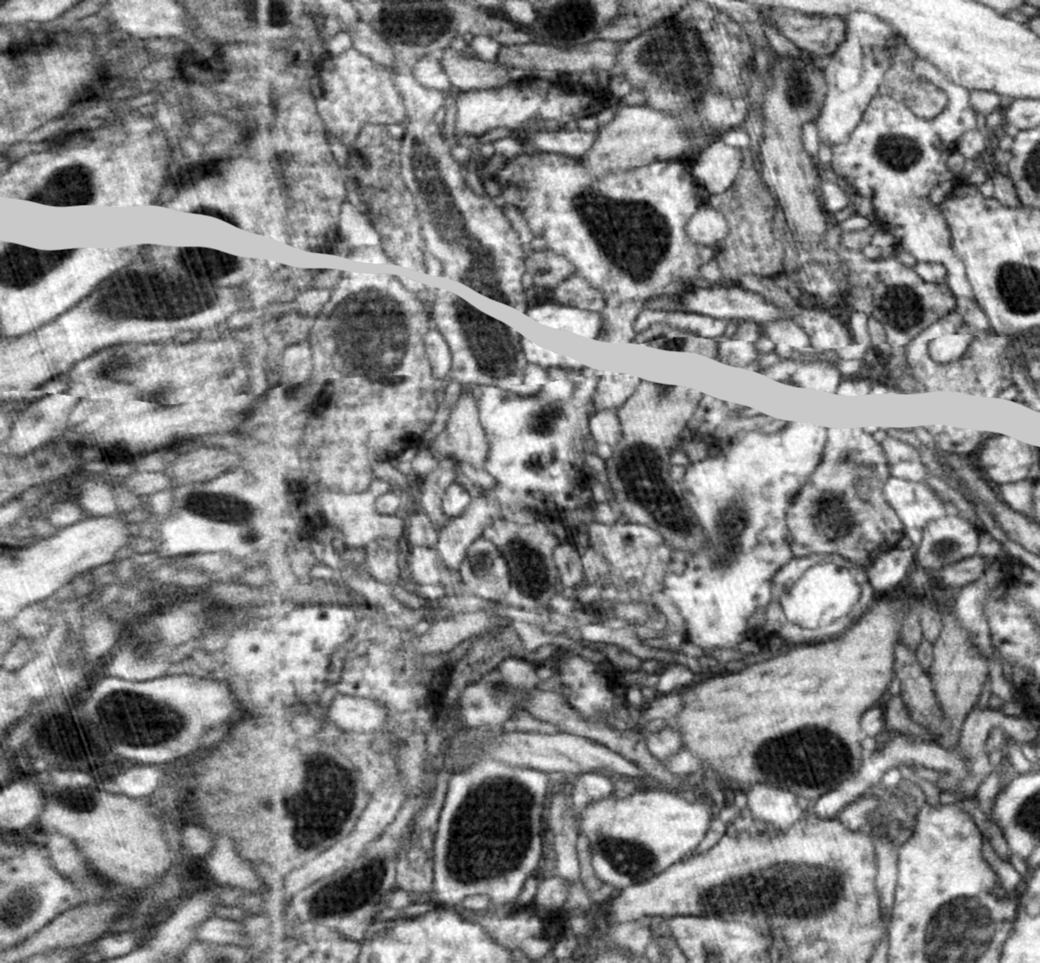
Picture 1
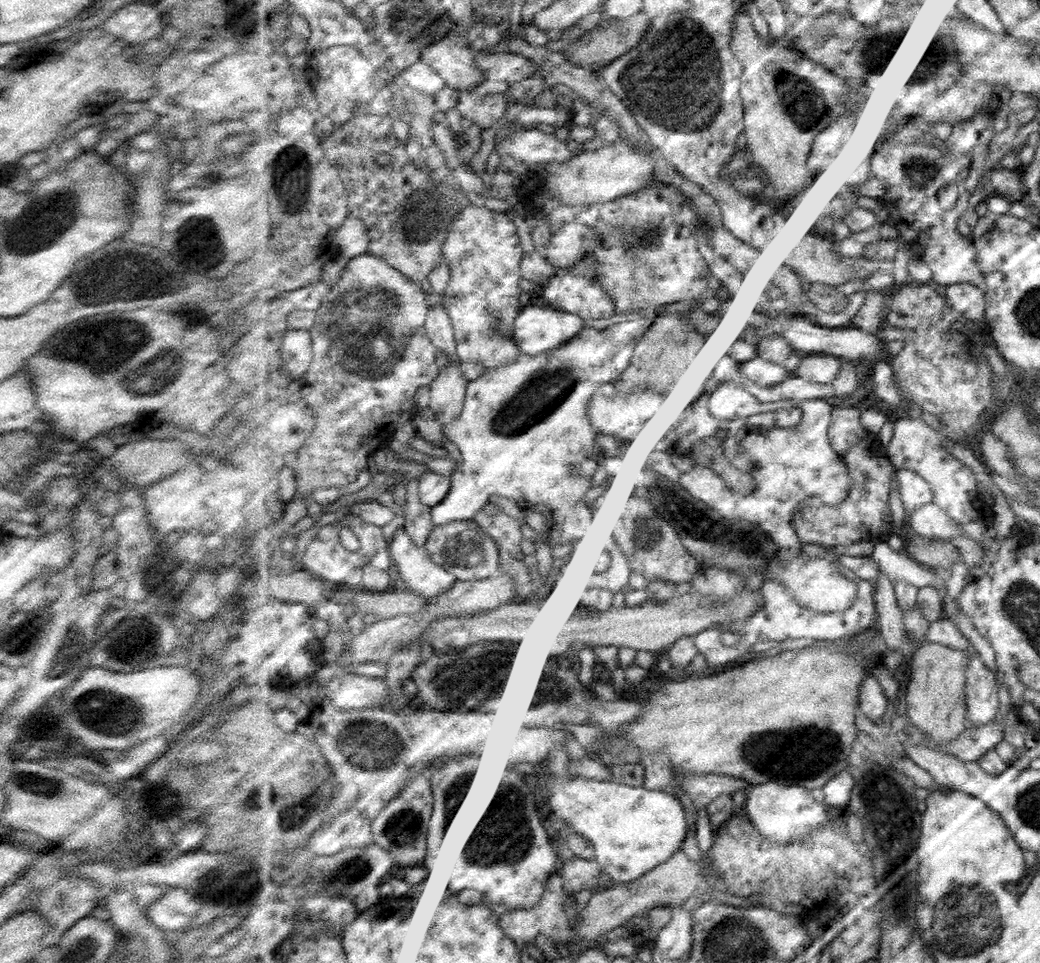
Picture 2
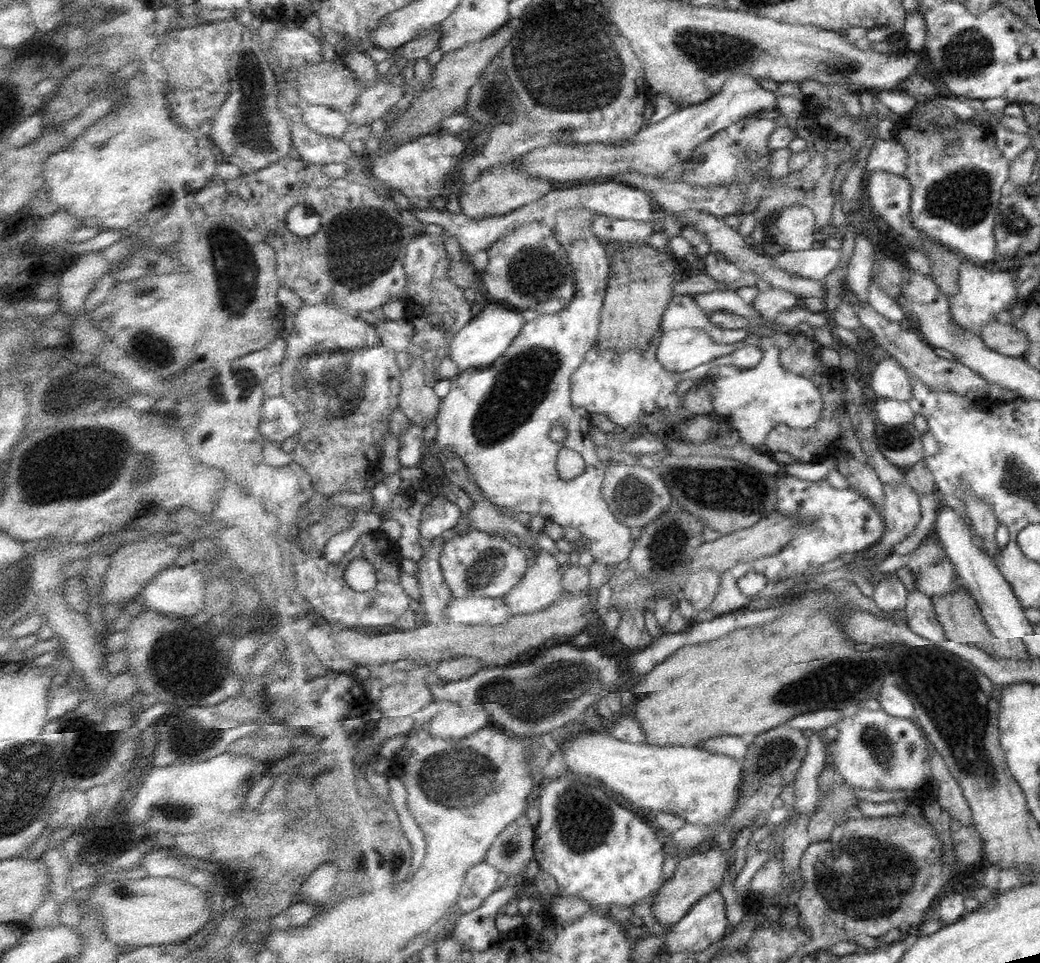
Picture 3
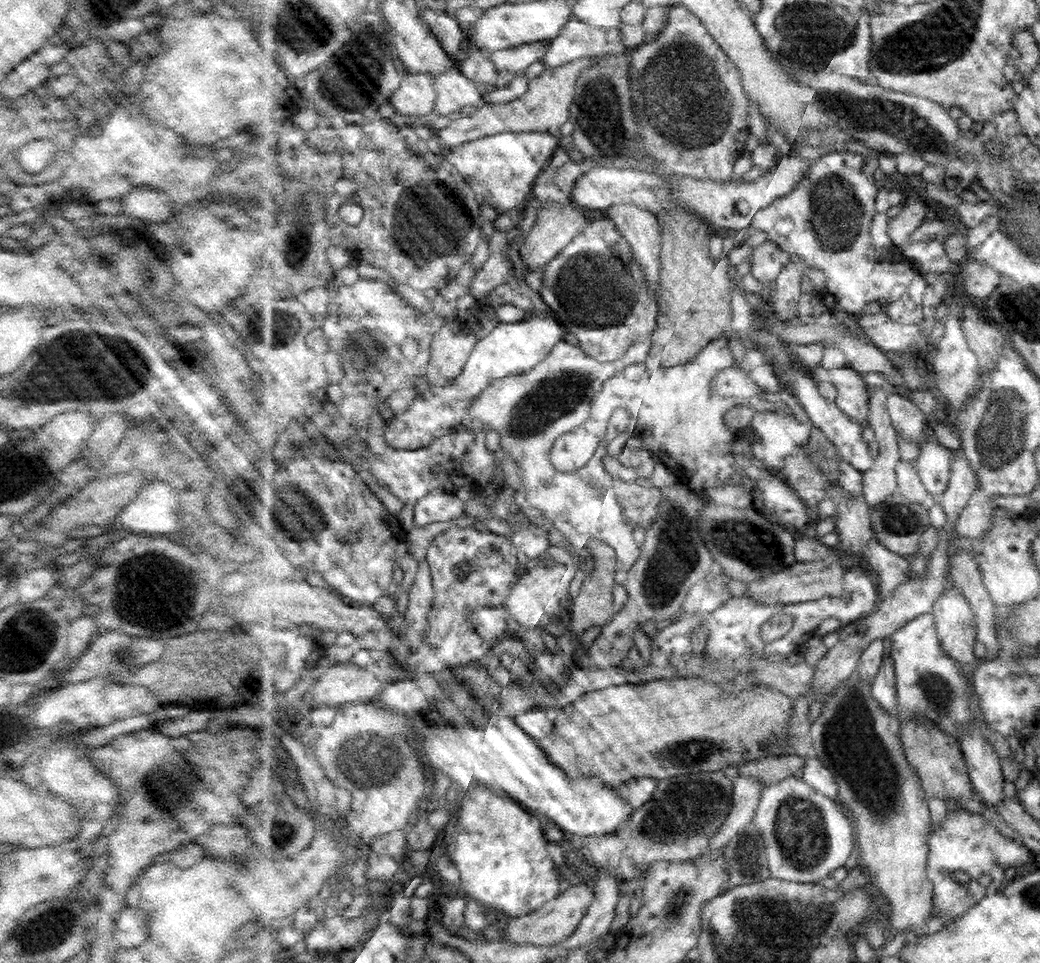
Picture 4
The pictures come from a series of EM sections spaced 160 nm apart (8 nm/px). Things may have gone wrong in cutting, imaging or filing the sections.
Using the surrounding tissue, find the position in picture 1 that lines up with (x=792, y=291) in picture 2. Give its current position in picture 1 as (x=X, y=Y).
(x=777, y=269)

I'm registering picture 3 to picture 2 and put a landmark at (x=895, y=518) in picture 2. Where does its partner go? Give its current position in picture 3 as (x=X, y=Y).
(x=873, y=425)

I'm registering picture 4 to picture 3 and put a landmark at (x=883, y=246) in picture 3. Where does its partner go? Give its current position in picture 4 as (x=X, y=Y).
(x=945, y=335)

